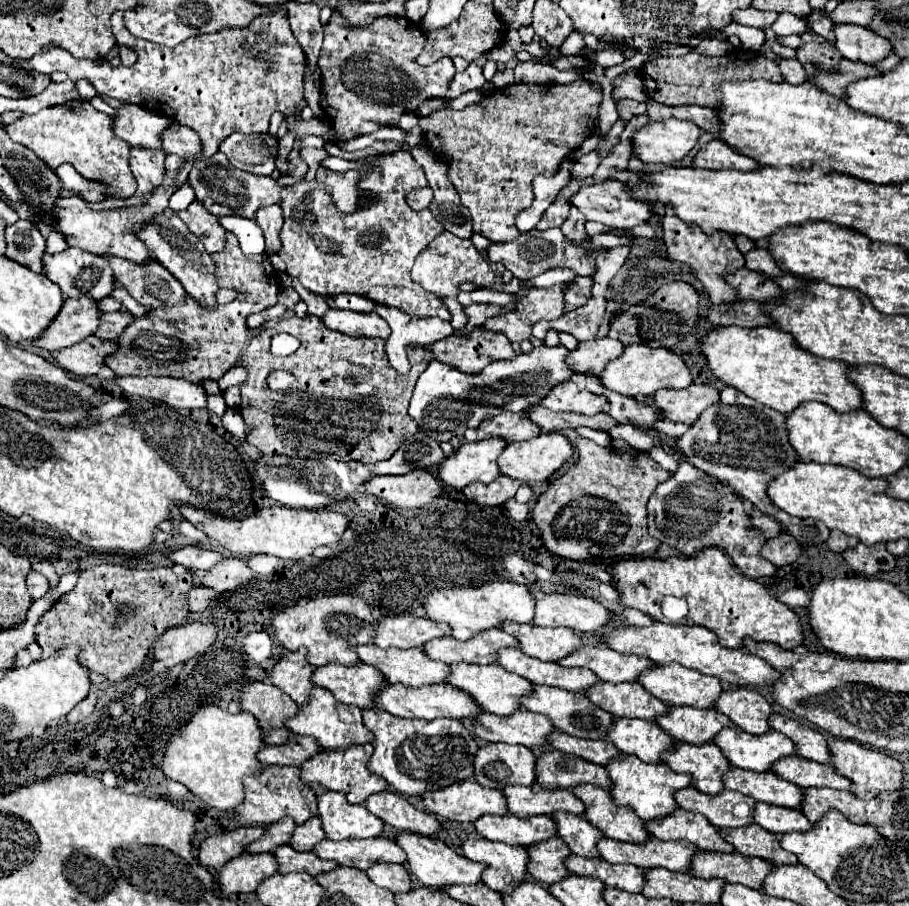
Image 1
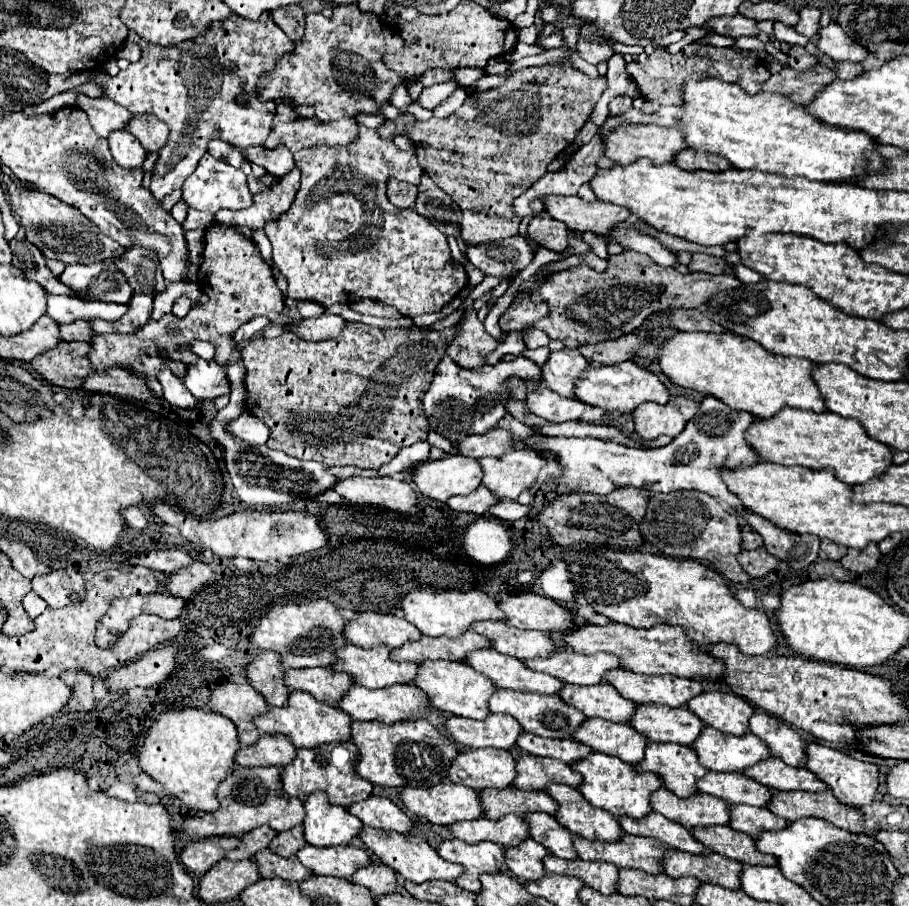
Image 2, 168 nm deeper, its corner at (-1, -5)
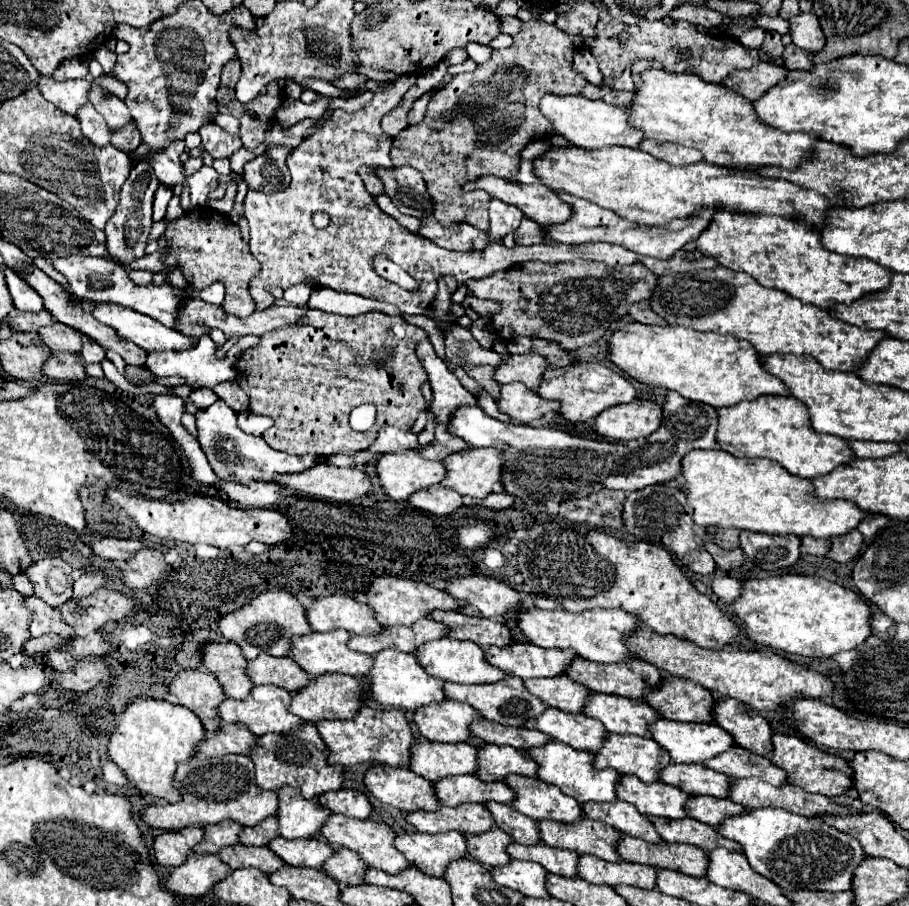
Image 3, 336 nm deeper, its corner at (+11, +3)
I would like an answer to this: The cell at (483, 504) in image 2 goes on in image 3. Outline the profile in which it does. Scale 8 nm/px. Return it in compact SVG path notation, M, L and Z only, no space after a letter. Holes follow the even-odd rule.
M432 484L426 490L420 490L408 498L408 502L414 508L420 508L424 512L436 514L436 516L446 516L452 514L456 508L460 508L462 496L458 492L452 492L452 488L444 488L442 484Z

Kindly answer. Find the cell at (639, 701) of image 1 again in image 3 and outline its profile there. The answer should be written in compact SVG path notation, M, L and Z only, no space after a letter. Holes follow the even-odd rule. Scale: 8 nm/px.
M566 674L554 678L530 678L524 684L542 702L564 712L582 712L588 696L592 696L592 692L584 688L584 684L568 680Z

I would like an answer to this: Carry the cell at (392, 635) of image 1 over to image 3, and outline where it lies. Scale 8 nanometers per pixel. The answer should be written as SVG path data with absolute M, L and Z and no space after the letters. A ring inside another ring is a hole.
M334 594L316 598L306 614L314 632L332 632L344 628L350 634L372 636L384 630L376 616L372 616L372 608L368 608L368 604L356 602L350 596Z

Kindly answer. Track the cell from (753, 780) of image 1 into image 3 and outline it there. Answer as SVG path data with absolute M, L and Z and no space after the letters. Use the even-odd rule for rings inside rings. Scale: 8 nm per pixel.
M670 764L668 768L662 770L660 780L678 786L692 796L708 794L724 798L728 796L732 786L732 780L728 776L706 768L704 764Z

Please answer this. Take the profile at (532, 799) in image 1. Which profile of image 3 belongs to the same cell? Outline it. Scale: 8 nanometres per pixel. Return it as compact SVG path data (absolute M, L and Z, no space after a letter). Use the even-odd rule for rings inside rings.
M476 774L466 776L448 776L434 784L436 796L444 806L460 806L468 802L512 802L516 792L502 782L484 782Z

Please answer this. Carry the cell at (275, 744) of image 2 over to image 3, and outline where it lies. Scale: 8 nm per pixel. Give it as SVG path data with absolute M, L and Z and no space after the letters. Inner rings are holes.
M222 724L216 734L206 738L198 752L212 758L212 756L226 756L226 754L248 754L256 746L256 736L244 728L244 724Z

